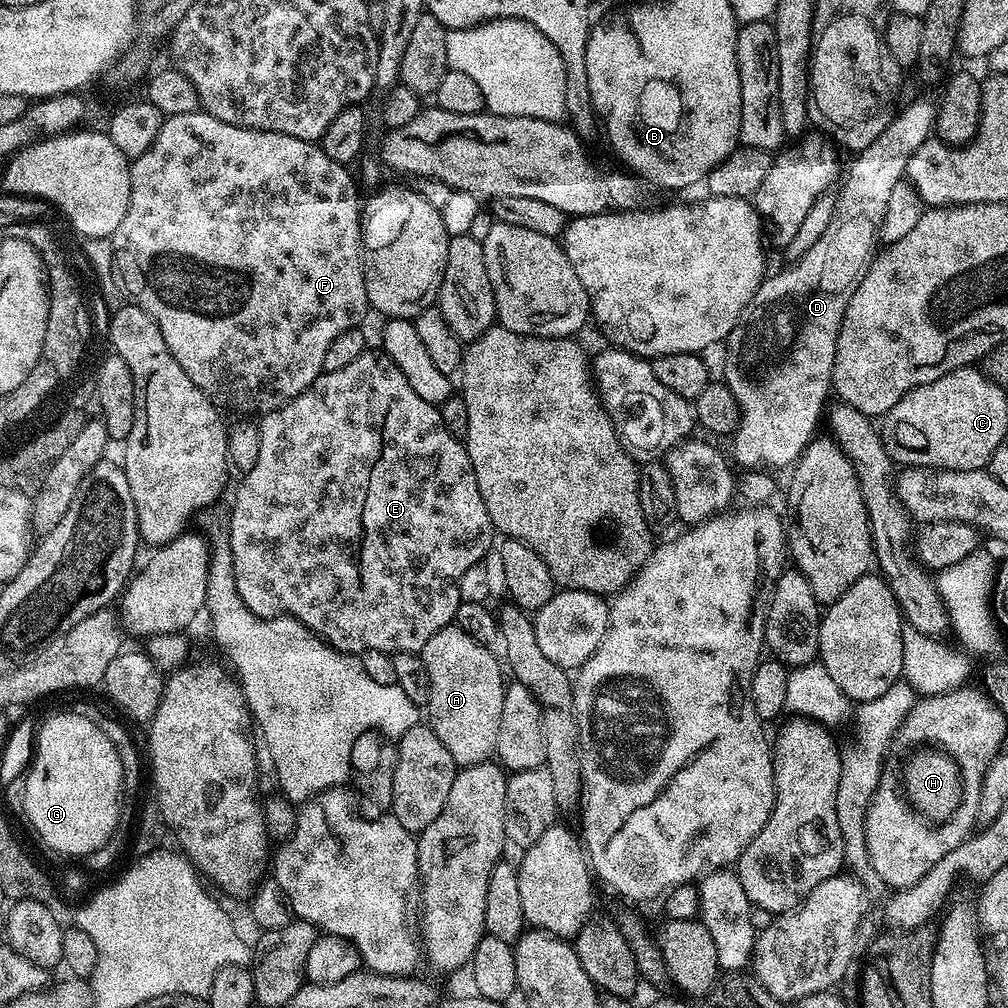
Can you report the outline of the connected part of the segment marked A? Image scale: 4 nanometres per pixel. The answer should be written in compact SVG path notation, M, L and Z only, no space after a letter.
M453 622L438 630L438 634L426 642L422 655L426 674L430 674L426 720L434 734L438 734L442 746L450 750L450 758L454 758L457 766L491 761L498 742L498 722L502 722L506 683L497 653L482 646L482 642L474 642L466 630Z

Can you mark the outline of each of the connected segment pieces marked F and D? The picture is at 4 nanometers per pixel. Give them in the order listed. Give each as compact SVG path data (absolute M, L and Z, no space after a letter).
M203 110L167 117L158 130L158 138L154 138L154 142L150 142L150 150L146 150L146 154L142 154L137 160L131 161L130 206L126 206L126 218L122 218L118 230L114 230L114 234L110 237L112 241L112 263L116 270L119 287L121 289L124 287L128 291L127 299L131 303L136 304L142 310L146 310L146 314L150 314L150 318L154 318L154 322L158 322L158 330L162 330L162 338L166 338L166 346L170 346L170 354L174 358L174 362L178 362L178 366L182 366L182 370L186 370L190 382L194 382L194 386L198 386L198 390L202 390L202 394L206 394L206 398L215 408L221 410L229 408L230 411L237 412L240 418L262 418L266 413L286 406L294 398L298 398L298 394L306 391L319 378L320 373L324 371L322 362L326 359L326 350L329 348L330 342L334 342L334 338L338 338L338 334L357 327L362 317L367 314L370 305L366 294L366 282L364 281L366 264L362 259L362 198L360 200L359 194L356 193L358 184L353 173L351 176L348 171L349 169L345 165L334 162L334 158L327 156L319 143L303 140L302 138L290 138L286 134L278 134L277 132L263 132L253 128L234 126L230 122L222 122L218 118L214 118Z
M916 100L913 104L908 104L899 109L896 115L892 117L890 126L886 126L886 130L882 130L882 134L878 134L878 138L874 138L874 142L870 142L870 146L866 146L855 157L856 160L848 168L848 177L844 180L844 189L838 192L836 201L836 215L830 227L826 230L826 234L822 234L822 238L818 238L818 242L814 242L814 246L810 246L810 250L806 250L806 254L802 254L796 260L791 261L781 272L769 275L758 286L758 290L754 294L754 298L750 298L750 302L746 306L746 310L742 310L740 322L736 329L728 335L728 339L722 348L723 357L723 383L728 385L730 394L734 394L734 398L738 404L740 411L740 423L735 432L731 433L732 440L731 455L736 455L735 463L741 464L744 470L777 470L776 468L787 469L789 466L795 465L804 447L811 442L817 435L816 423L820 420L820 411L824 408L824 403L828 400L828 392L833 391L832 387L832 371L834 370L834 358L836 357L836 347L838 346L838 334L842 330L842 318L846 314L846 306L850 302L850 298L854 294L854 290L860 285L860 280L867 272L870 263L870 257L873 255L872 247L877 247L878 237L880 235L880 223L882 218L886 218L886 205L890 199L890 193L894 190L894 186L898 186L905 179L908 170L908 159L914 154L914 150L918 150L918 146L922 146L933 135L936 127L936 111L937 105L928 100Z

